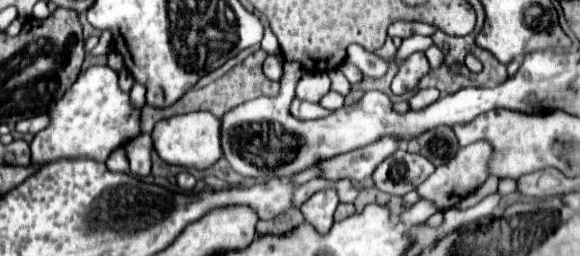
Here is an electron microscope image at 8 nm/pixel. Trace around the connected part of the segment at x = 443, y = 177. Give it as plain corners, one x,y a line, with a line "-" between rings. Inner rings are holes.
475,142
475,144
459,148
455,158
451,158
451,162
445,162
443,166
437,166
435,172
431,176
427,176
421,186
417,186
419,198
429,200
439,210
453,208
461,198
469,196
471,192
475,192
479,186
485,184
485,180
489,178
487,164
491,162
491,154
493,154
493,146
489,142

